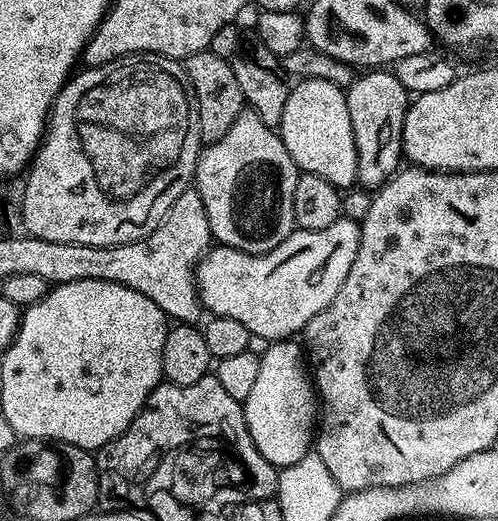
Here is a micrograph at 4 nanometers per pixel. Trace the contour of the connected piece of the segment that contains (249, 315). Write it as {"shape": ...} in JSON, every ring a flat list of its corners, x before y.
{"shape":[[341,217,326,229,294,230,290,237,286,237,286,241,282,241,282,245,274,245,274,249,261,255,213,245,196,266,196,288,200,291,203,310,212,315,229,315,234,317,234,321,242,321,252,335,273,341,291,340,295,331,296,334,303,332,304,326,315,315,322,313,330,301,334,301,338,289,342,289,342,281,346,281,346,273,350,273,350,265,354,265,354,257,358,257,359,244,360,223]]}

